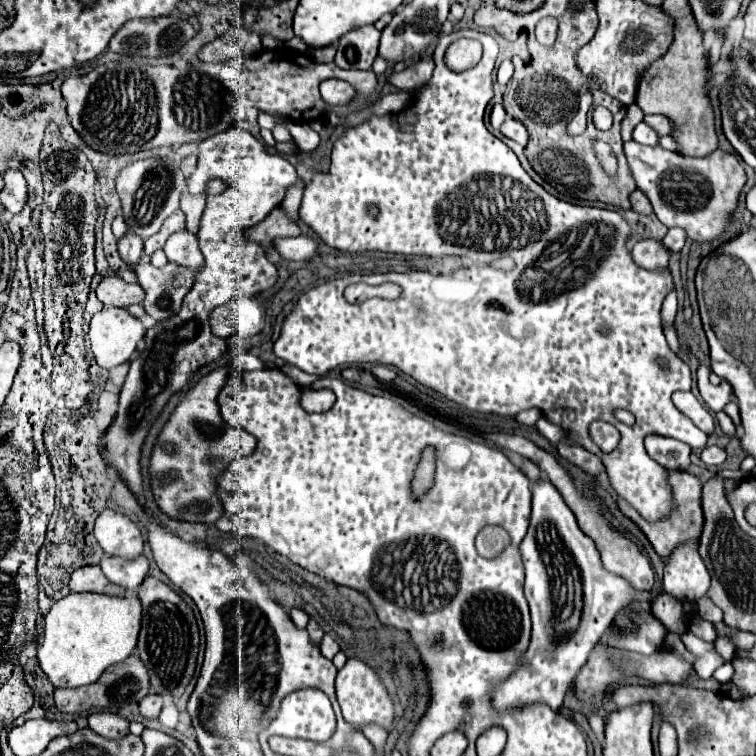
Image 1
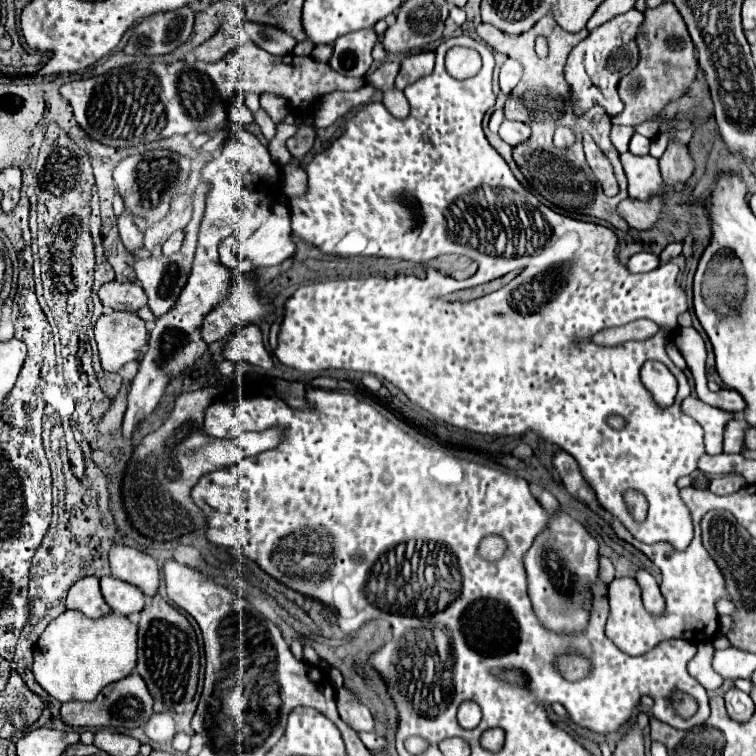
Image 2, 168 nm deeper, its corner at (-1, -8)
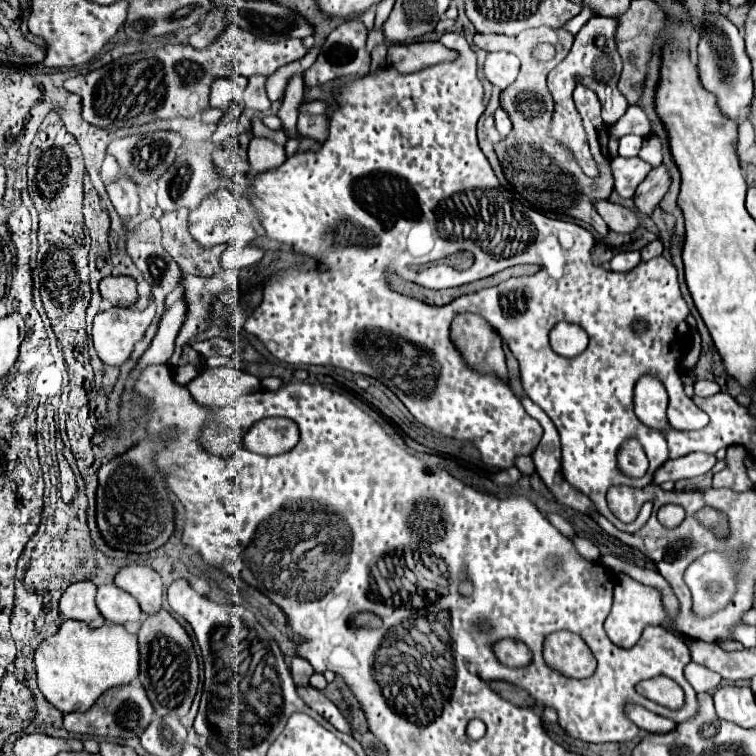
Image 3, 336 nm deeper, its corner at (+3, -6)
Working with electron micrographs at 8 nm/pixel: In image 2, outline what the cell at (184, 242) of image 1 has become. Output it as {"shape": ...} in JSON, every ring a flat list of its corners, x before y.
{"shape":[[178,230,178,232,174,232,164,244,162,244,162,252,164,254,174,254,174,252,178,252,180,250,180,246,182,246,182,240,184,240,184,232,182,230]]}

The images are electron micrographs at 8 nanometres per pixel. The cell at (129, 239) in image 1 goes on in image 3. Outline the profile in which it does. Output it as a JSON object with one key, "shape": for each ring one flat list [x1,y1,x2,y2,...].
{"shape":[[120,176,120,180,106,186,106,190,120,218,126,220,138,214,138,192,136,192,136,184,130,178]]}

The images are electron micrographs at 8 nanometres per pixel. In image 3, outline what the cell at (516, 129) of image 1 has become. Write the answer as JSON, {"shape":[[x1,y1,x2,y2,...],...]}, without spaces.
{"shape":[[498,108,498,110,494,112,494,118,496,118,496,130,500,132,502,138,506,138,506,136,510,134,510,130,512,130,512,122,510,122,508,114,506,114,502,108]]}

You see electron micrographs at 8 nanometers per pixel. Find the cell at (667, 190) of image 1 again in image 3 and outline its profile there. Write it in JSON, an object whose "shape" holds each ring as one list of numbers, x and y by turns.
{"shape":[[616,156,612,158,612,172,614,172,614,190,622,196,622,198,632,198,638,184,648,176,650,172,650,164,644,162,642,158,622,158]]}

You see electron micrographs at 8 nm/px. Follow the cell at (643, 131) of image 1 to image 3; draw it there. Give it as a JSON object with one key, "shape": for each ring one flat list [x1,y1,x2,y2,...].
{"shape":[[634,134,622,136,620,138,620,156,624,156,624,158,638,156,640,146,642,146,642,138,640,136,634,136]]}

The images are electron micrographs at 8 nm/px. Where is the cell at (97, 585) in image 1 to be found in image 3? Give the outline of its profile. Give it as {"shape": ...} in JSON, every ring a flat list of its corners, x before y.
{"shape":[[74,582,60,598,60,612,72,620,82,620,88,626,98,628,104,624,104,618,100,618,100,610,96,610,94,596,96,586,92,582]]}

